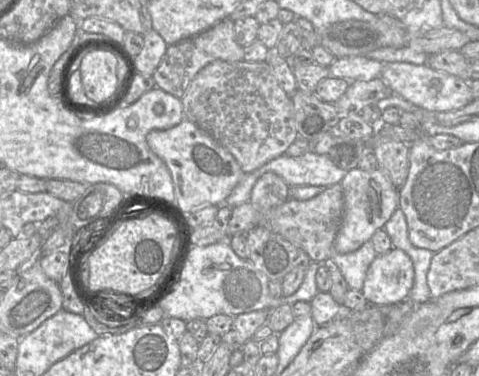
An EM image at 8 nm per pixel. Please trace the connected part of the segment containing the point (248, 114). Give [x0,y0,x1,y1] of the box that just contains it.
[181,60,298,174]

